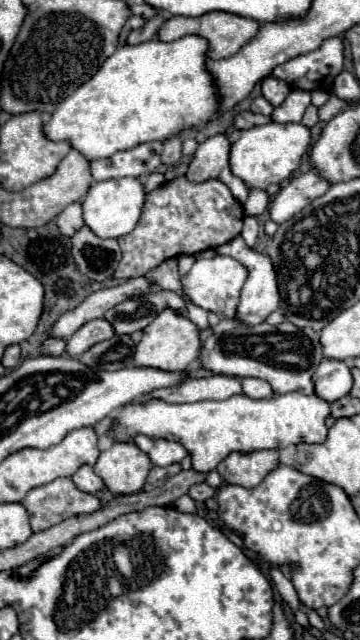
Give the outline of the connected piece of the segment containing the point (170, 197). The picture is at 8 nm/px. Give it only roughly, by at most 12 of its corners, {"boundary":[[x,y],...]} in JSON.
{"boundary":[[185,176],[147,194],[119,238],[115,278],[241,234],[243,206],[219,180]]}

